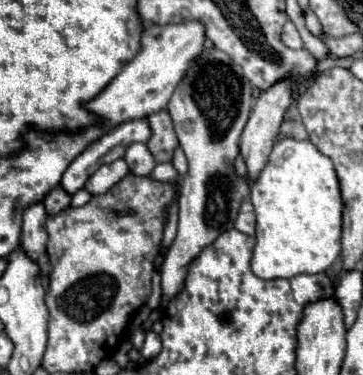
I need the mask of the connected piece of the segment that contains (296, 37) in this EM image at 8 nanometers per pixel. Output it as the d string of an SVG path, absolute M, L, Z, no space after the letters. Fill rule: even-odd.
M288 21L288 23L284 25L282 41L284 41L284 45L288 45L290 49L302 49L302 47L304 47L304 43L302 43L302 39L300 39L300 33L298 33L298 29L294 27L292 21Z

